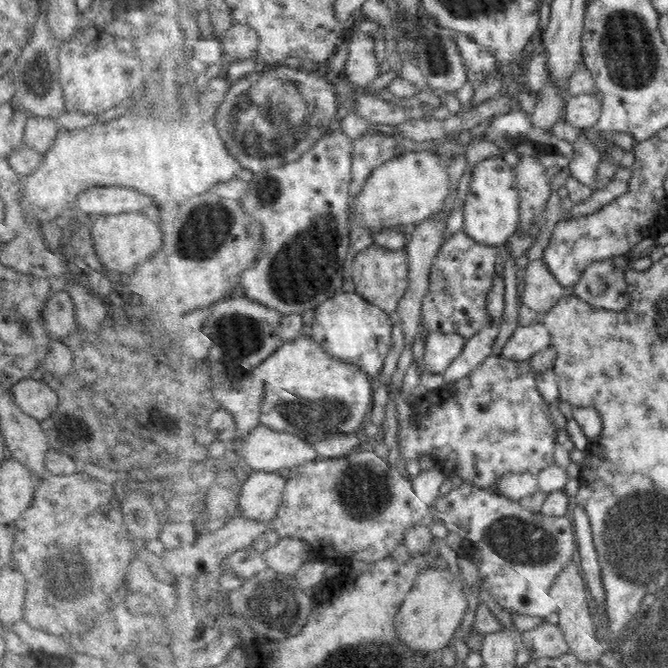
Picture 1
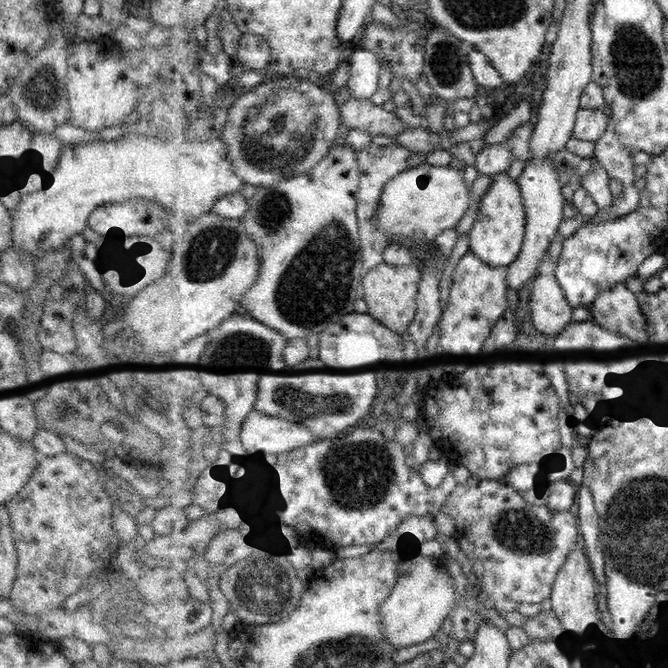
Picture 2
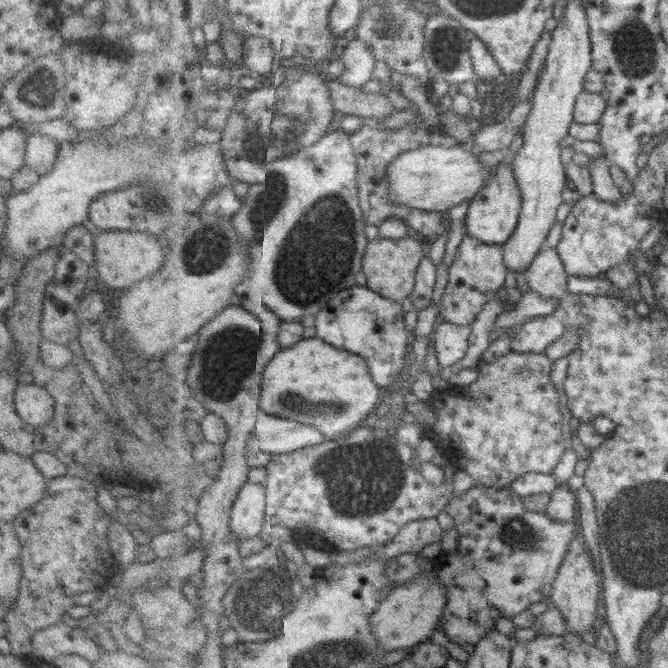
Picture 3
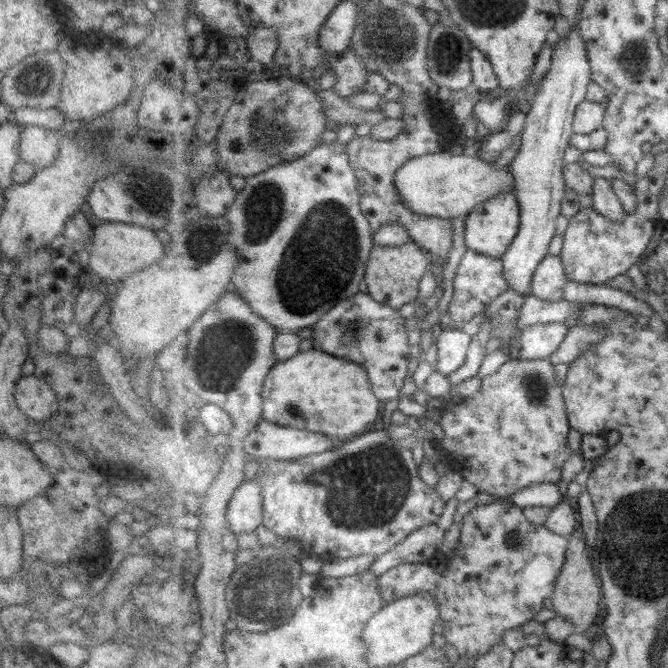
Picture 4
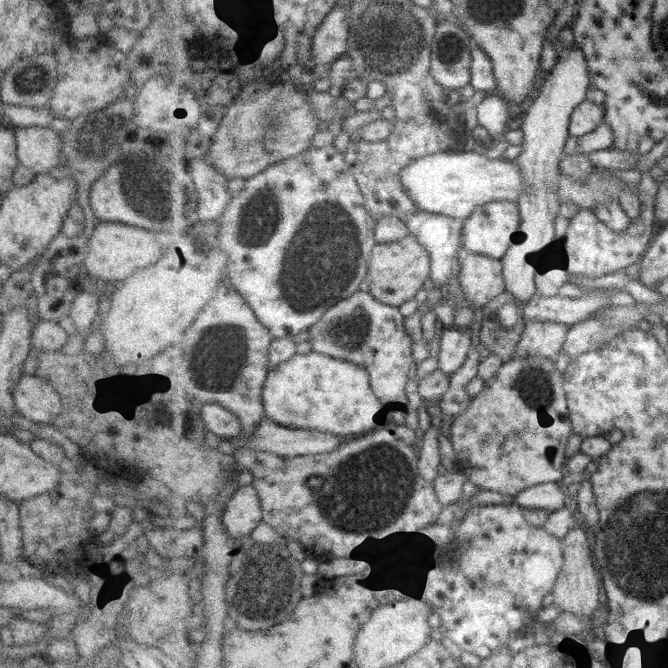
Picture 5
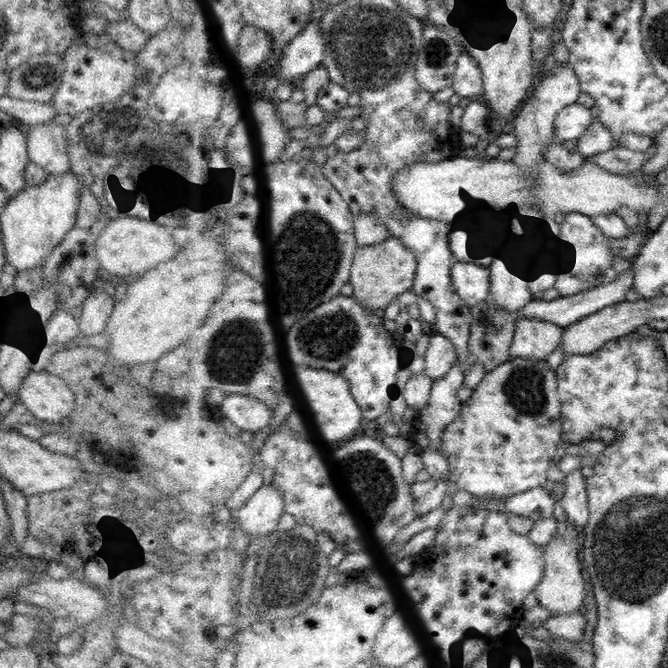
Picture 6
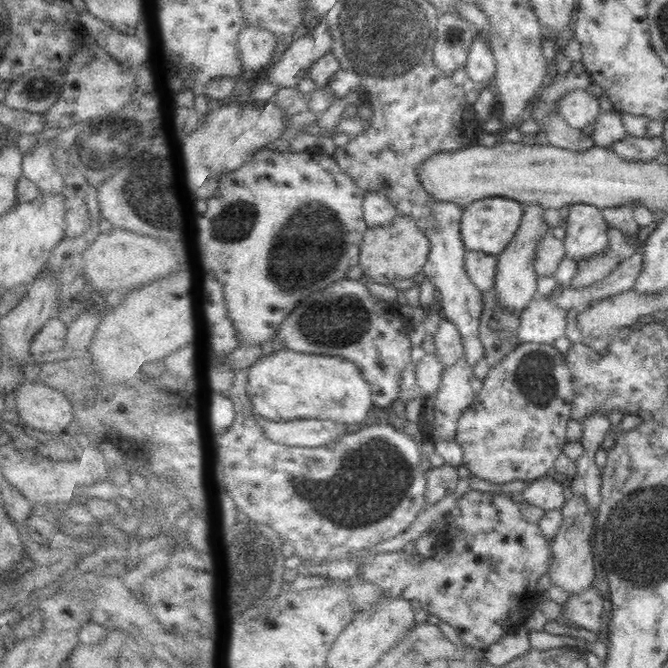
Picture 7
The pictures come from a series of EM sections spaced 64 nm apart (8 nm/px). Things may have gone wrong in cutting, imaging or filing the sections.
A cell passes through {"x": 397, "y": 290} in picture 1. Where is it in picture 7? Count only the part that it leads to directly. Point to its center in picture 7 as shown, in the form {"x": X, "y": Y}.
{"x": 399, "y": 252}

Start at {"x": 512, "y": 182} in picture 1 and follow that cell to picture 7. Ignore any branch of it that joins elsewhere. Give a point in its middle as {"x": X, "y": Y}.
{"x": 489, "y": 225}

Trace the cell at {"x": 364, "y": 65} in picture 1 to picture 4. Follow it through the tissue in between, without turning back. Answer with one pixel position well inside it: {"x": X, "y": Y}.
{"x": 352, "y": 74}

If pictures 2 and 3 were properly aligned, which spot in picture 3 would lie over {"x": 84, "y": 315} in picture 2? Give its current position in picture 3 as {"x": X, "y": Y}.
{"x": 82, "y": 306}

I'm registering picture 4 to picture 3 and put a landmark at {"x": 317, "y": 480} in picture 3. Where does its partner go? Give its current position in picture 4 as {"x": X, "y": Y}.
{"x": 317, "y": 489}

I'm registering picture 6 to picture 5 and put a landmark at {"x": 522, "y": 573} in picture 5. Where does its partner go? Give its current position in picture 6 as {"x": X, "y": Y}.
{"x": 503, "y": 580}

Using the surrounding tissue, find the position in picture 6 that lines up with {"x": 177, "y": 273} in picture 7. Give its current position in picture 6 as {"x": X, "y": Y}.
{"x": 176, "y": 260}

